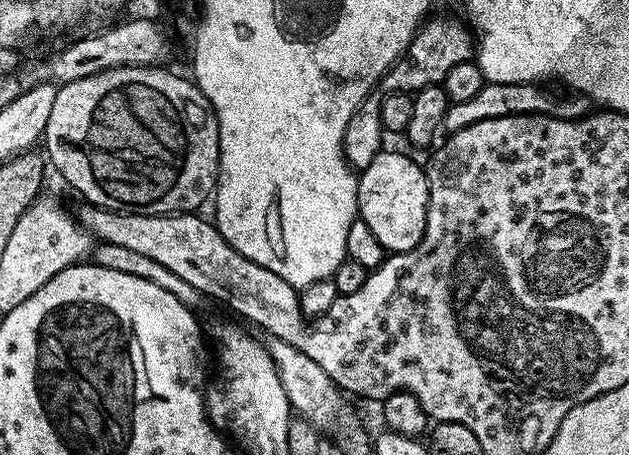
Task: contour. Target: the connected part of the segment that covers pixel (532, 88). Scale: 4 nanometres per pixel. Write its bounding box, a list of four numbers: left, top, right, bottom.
[444,82,592,131]

